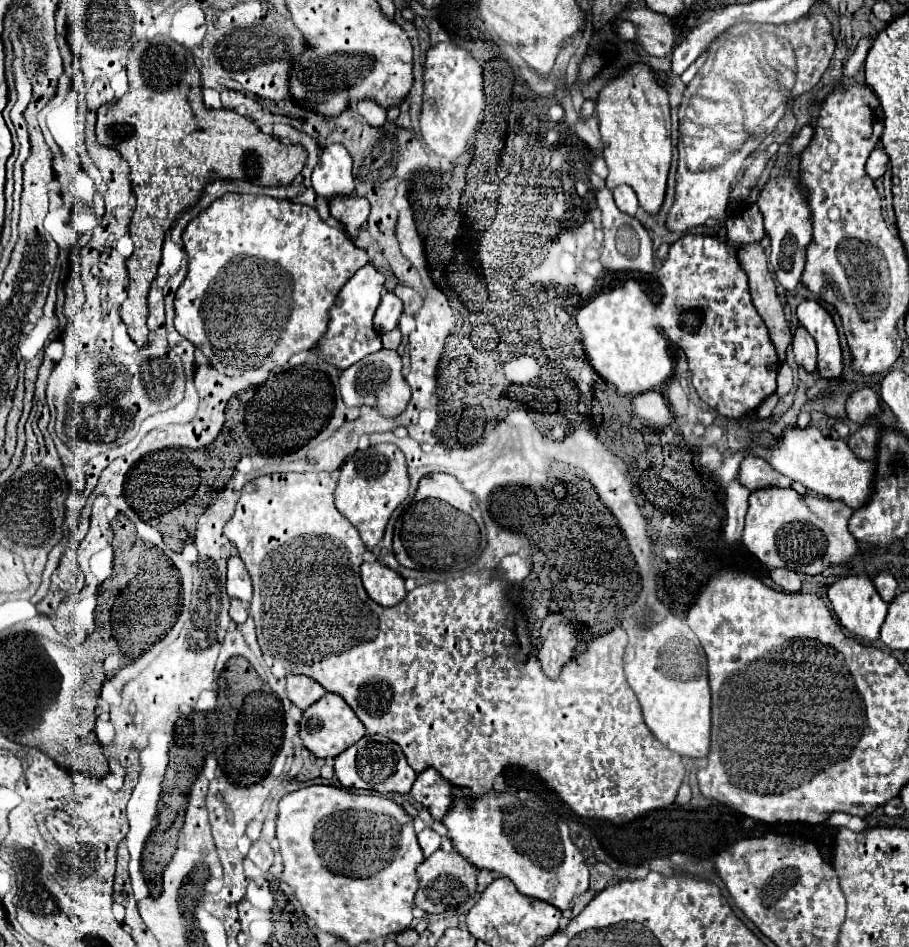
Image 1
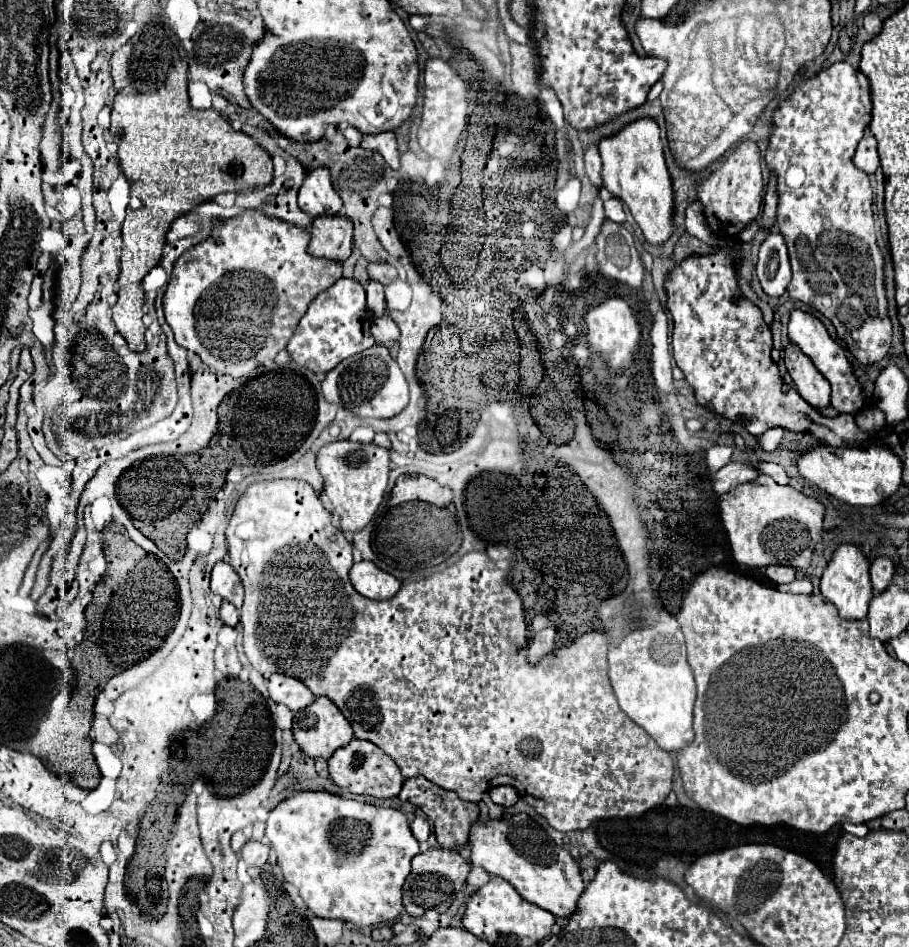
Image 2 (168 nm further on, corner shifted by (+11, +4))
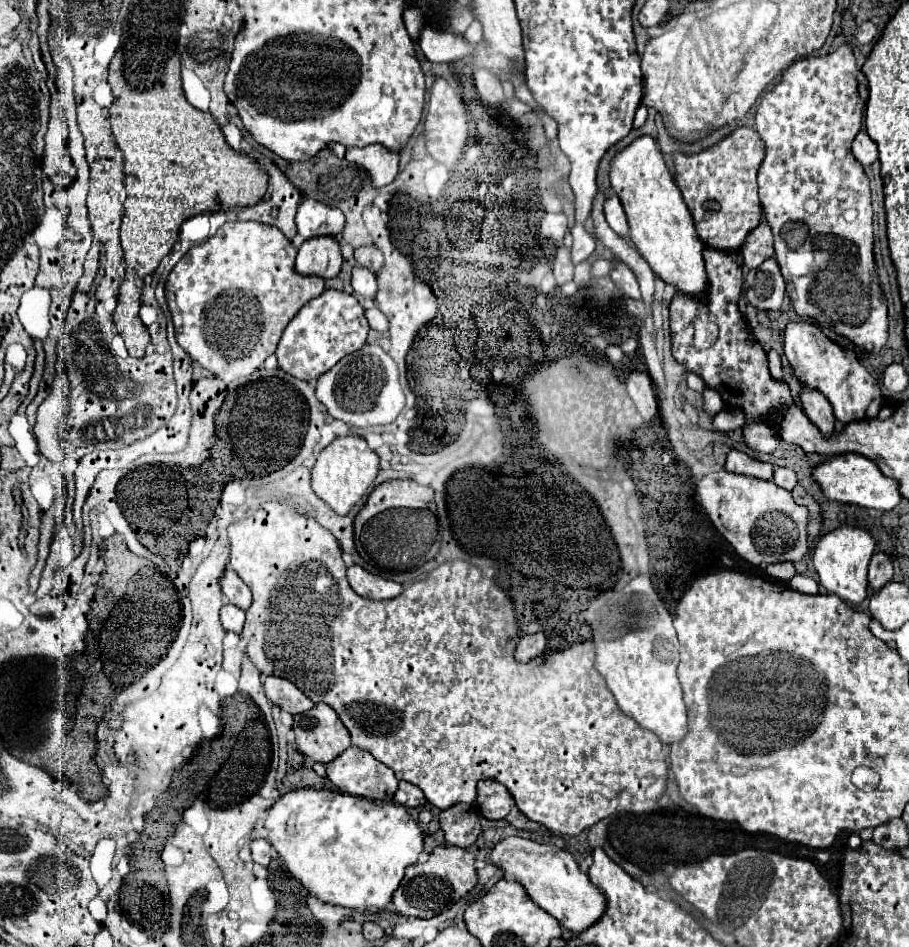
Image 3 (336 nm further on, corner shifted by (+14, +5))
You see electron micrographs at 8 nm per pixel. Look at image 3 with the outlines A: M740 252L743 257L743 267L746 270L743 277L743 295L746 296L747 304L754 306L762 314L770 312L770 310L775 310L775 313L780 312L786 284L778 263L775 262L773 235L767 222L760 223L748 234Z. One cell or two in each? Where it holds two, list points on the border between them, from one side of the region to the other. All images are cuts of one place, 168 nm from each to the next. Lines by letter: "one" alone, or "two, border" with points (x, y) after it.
A: two, border (774, 257), (768, 257), (758, 267), (746, 270)

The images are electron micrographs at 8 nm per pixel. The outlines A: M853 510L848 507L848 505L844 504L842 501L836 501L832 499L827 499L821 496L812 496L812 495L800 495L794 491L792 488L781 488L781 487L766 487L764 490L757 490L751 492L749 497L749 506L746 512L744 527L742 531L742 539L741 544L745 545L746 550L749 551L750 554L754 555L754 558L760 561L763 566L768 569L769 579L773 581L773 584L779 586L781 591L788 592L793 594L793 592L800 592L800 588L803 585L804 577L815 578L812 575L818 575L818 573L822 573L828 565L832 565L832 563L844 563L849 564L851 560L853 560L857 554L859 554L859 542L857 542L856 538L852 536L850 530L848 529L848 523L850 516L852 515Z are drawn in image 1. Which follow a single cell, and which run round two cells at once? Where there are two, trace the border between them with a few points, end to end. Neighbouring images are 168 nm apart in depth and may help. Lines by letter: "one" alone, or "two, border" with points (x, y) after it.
A: two, border (768, 570), (774, 567), (787, 567), (803, 577)

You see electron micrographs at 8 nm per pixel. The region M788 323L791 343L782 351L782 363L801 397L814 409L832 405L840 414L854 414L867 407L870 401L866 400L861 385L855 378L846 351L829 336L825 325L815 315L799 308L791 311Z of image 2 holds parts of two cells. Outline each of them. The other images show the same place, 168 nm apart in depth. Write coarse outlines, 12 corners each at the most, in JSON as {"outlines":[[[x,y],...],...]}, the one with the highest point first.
{"outlines":[[[791,311],[789,340],[831,386],[840,414],[867,407],[846,351],[815,315]],[[789,343],[782,363],[811,407],[830,405],[829,381],[799,346]]]}

